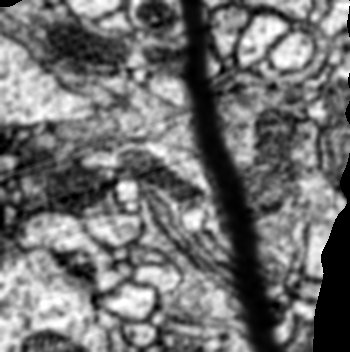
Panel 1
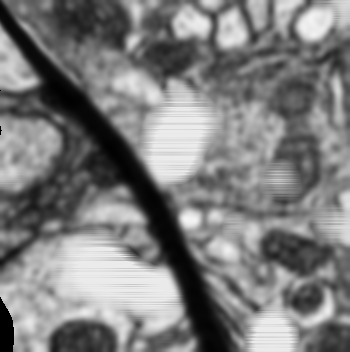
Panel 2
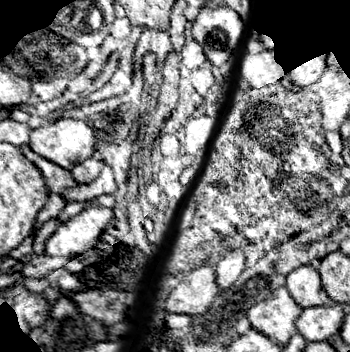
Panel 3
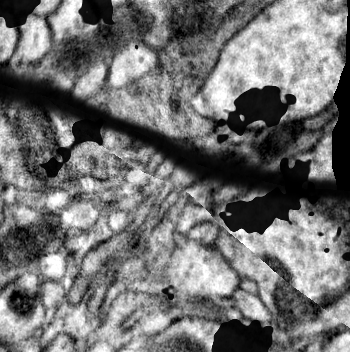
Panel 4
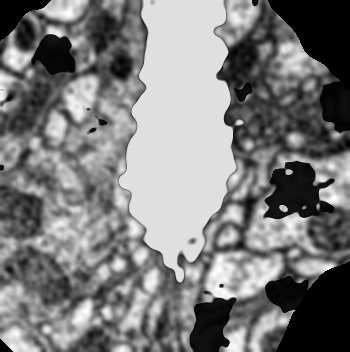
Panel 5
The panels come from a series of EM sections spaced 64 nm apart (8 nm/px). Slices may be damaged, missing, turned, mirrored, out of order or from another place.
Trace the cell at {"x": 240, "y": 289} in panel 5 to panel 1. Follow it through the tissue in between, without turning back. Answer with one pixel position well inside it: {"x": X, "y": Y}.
{"x": 134, "y": 302}

